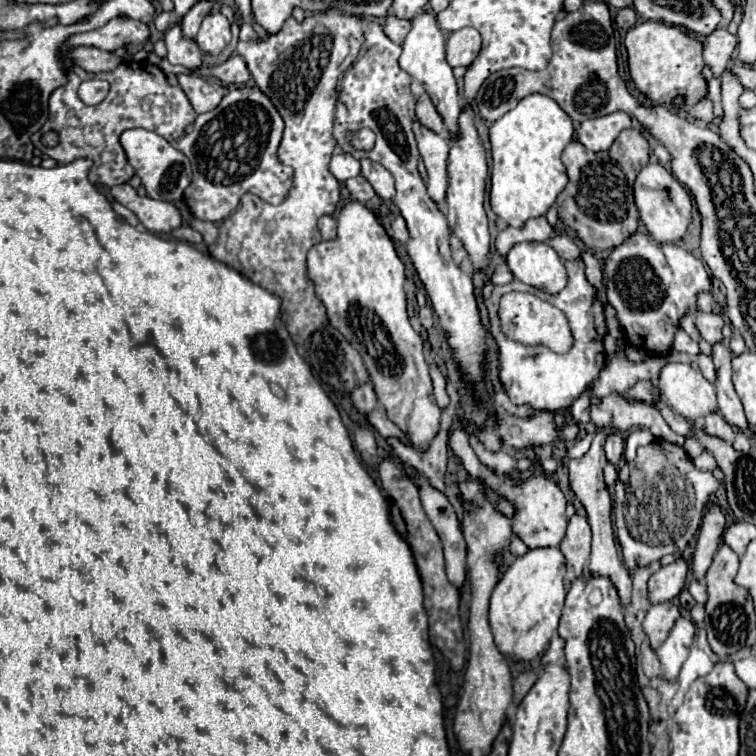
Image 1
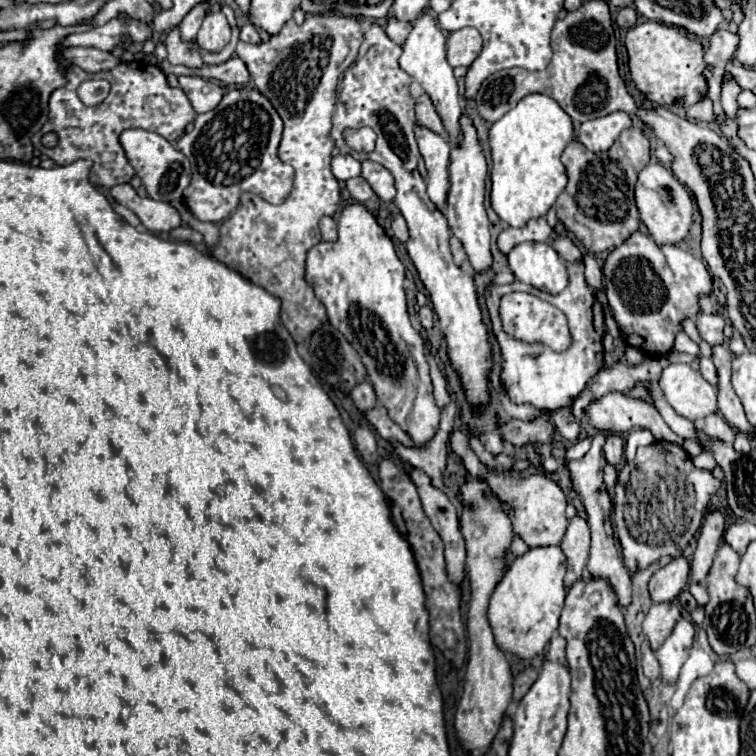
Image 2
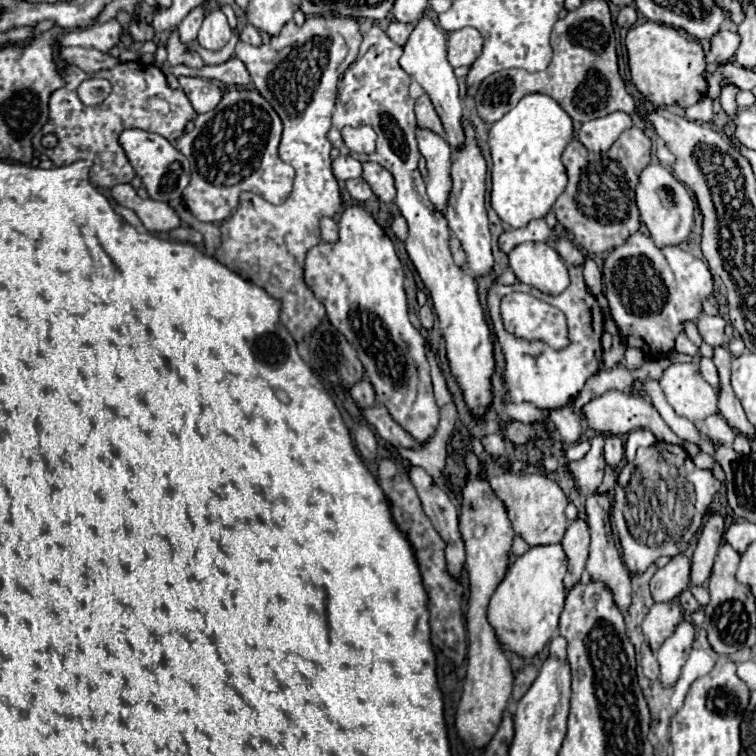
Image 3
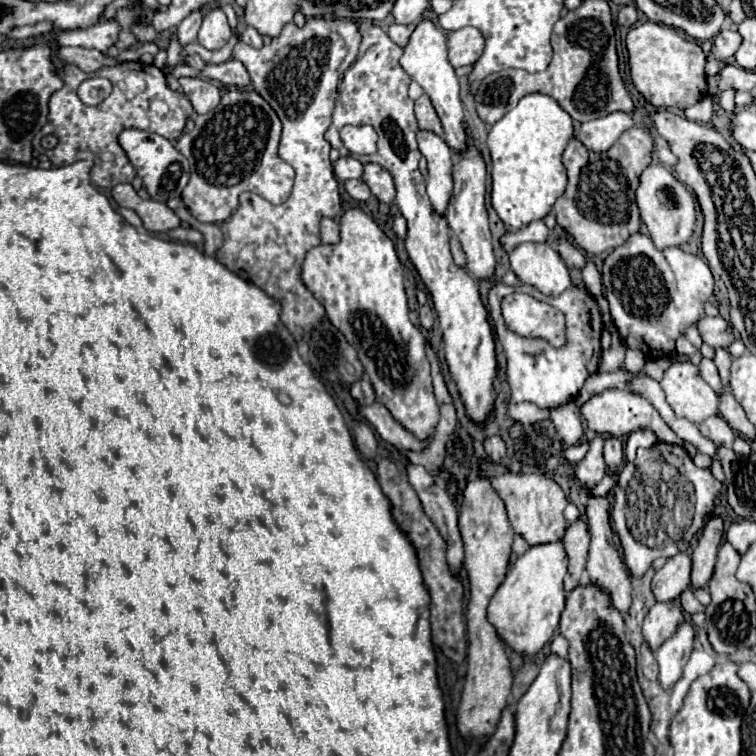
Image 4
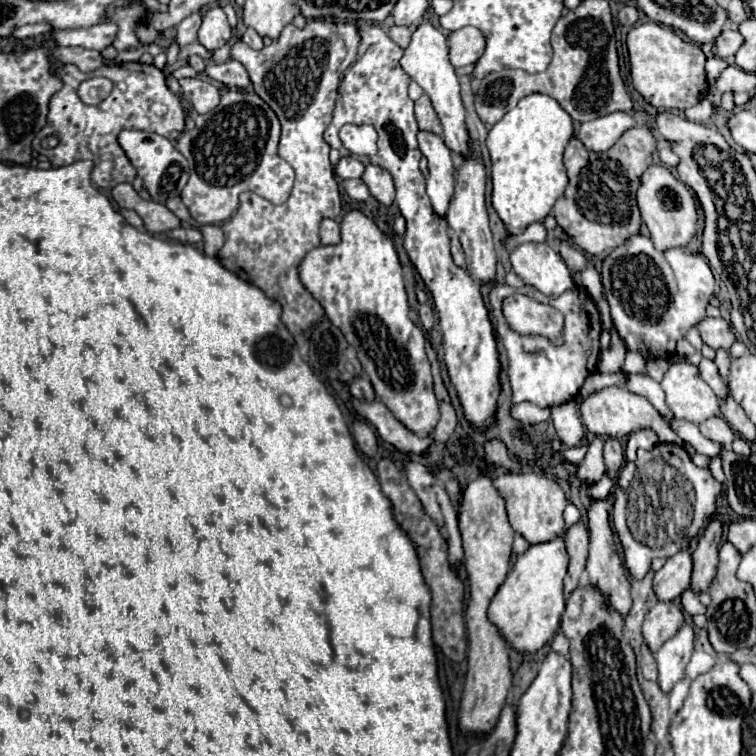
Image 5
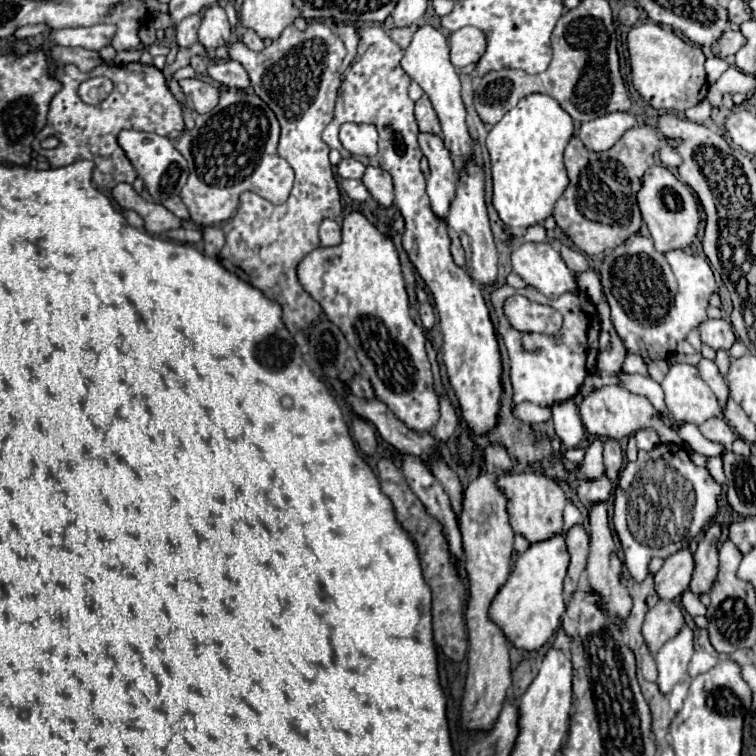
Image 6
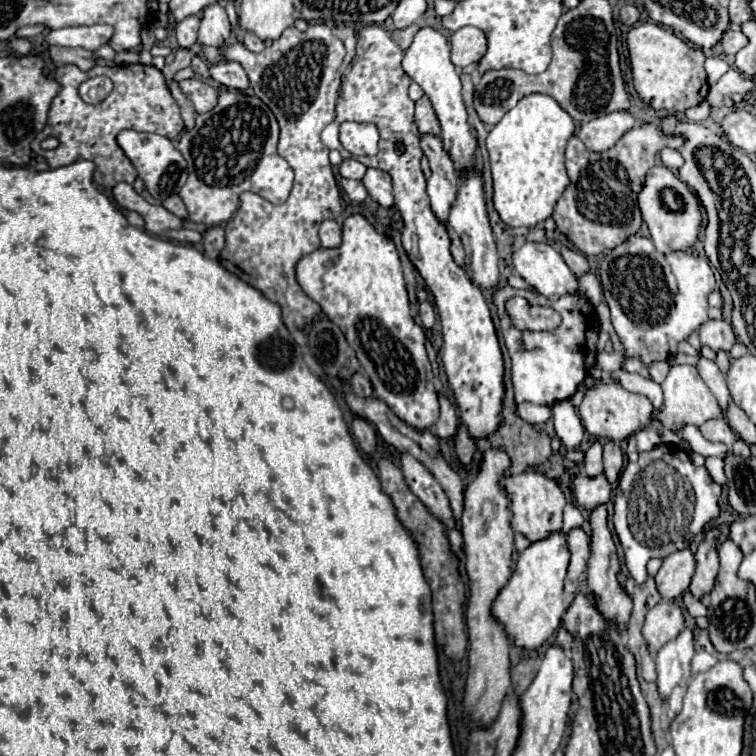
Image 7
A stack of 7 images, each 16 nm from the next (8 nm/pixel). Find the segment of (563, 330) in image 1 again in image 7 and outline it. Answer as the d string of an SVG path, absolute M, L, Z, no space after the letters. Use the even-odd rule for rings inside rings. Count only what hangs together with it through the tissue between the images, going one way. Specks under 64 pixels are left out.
M514 296L506 302L506 312L512 324L520 330L554 332L560 326L560 314L554 308L530 304L522 296Z

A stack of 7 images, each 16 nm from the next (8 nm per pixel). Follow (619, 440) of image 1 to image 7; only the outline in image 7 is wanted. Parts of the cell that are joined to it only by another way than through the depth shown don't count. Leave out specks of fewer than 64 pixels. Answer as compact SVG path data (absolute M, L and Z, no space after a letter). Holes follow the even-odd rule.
M608 440L604 444L604 476L616 486L618 482L618 476L620 476L620 470L624 466L624 456L622 456L622 450L618 446L618 442L614 440Z

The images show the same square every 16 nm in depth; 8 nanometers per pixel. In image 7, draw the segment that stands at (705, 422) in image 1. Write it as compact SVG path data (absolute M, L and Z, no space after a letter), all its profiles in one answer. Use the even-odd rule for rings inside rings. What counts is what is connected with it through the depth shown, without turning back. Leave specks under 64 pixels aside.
M724 418L708 420L708 422L704 422L704 424L700 426L700 430L702 430L702 434L704 434L706 440L710 440L710 442L722 442L722 444L726 444L728 448L730 448L732 442L738 438L738 436L732 432L732 428L726 424Z

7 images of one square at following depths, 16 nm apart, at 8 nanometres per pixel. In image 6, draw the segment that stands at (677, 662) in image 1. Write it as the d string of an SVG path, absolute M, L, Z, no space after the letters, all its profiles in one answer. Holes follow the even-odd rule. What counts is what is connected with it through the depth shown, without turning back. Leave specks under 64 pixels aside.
M684 626L672 640L668 640L656 654L656 664L658 664L658 686L664 694L670 694L670 690L678 684L684 682L686 676L686 666L694 654L692 646L692 628Z

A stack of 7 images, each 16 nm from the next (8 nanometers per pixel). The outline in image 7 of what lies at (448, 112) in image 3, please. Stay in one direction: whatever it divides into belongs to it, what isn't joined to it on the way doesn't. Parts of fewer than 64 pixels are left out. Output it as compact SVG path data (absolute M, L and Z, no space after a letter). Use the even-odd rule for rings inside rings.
M422 26L416 32L410 48L404 54L402 68L404 68L404 72L416 84L420 84L420 88L430 98L430 102L432 102L432 106L436 110L436 116L440 120L440 126L442 126L442 142L444 142L444 148L448 150L452 162L456 164L456 168L460 172L468 170L474 164L476 138L472 136L472 130L468 126L468 114L466 114L466 108L464 108L462 96L460 96L462 86L460 86L458 72L456 72L454 64L450 62L450 44L448 44L448 38L442 32L438 32L438 30L430 28L430 26Z

